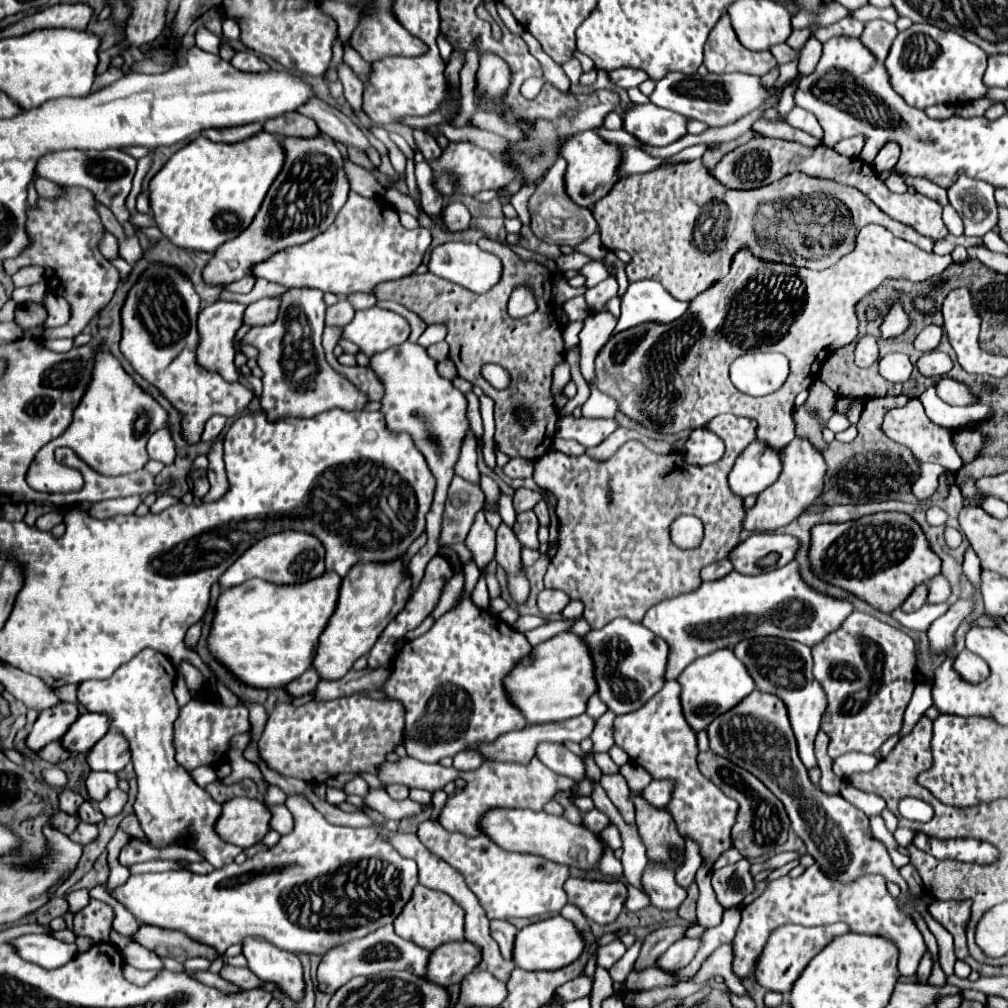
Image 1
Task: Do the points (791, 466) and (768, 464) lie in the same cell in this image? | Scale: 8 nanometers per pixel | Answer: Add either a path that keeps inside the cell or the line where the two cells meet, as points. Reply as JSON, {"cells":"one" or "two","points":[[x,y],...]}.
{"cells":"two","points":[[757,495],[758,493],[764,491],[766,487],[769,487],[780,476],[781,463],[779,458],[779,450]]}

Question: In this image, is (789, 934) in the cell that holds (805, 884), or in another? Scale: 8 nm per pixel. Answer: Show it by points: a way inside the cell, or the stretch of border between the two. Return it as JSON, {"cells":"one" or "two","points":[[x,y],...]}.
{"cells":"two","points":[[759,960],[765,944],[767,944],[772,933],[784,925],[794,924],[804,927],[815,927],[835,923]]}

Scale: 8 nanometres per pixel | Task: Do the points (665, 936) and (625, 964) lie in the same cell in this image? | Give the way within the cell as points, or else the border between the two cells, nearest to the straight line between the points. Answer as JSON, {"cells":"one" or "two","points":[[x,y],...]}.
{"cells":"two","points":[[634,970],[634,963],[636,963],[636,959],[638,959],[638,955],[640,955],[640,949],[642,949],[643,937]]}

